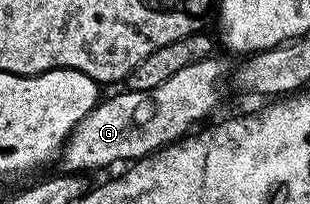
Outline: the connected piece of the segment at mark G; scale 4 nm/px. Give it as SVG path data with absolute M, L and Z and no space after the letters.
M215 57L199 59L186 69L178 69L170 81L162 81L162 85L145 91L121 90L121 95L112 95L97 103L96 108L72 131L72 136L64 144L62 152L63 170L68 173L85 173L84 171L100 171L103 167L112 167L123 159L135 161L162 149L168 143L175 143L184 138L197 125L203 124L208 114L220 103L220 86L224 83L224 63Z

